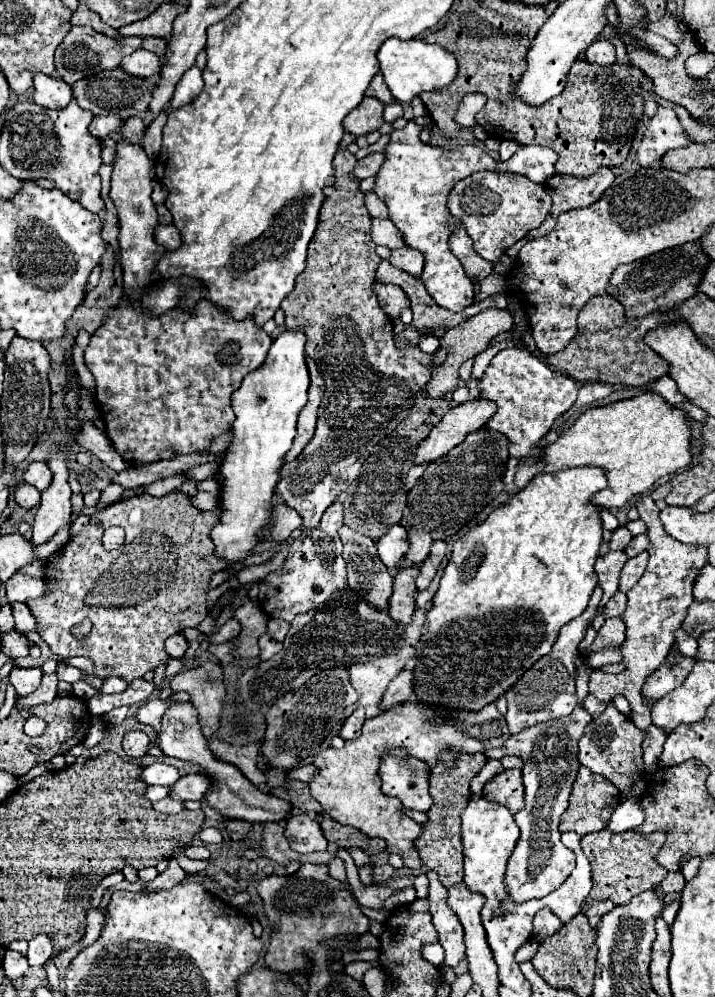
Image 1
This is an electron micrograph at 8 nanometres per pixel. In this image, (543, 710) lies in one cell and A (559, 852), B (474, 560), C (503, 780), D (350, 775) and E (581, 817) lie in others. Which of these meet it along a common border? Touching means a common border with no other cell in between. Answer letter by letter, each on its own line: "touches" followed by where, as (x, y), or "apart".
A: touches (545, 721)
B: touches (573, 619)
C: apart
D: touches (507, 725)
E: apart

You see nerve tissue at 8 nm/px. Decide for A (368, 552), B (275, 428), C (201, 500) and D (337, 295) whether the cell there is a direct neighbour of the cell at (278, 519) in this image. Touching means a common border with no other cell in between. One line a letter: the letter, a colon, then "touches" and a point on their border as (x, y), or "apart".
A: apart
B: touches (270, 516)
C: apart
D: touches (295, 510)

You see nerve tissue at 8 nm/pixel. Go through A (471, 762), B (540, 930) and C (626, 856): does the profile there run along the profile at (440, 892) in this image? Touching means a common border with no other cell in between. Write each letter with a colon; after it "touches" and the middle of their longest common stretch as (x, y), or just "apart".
A: touches (438, 878)
B: apart
C: apart

